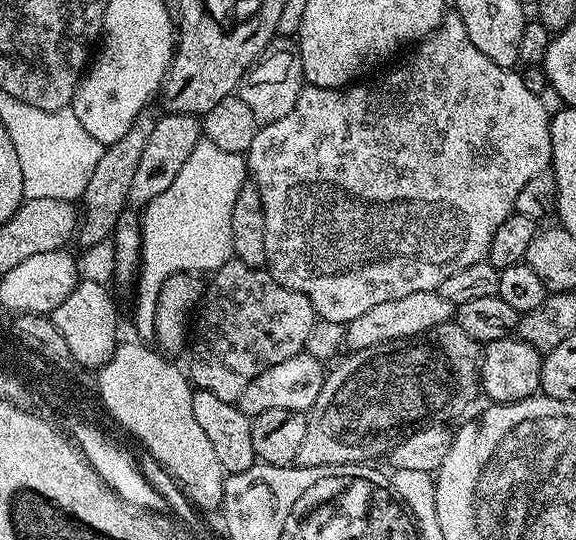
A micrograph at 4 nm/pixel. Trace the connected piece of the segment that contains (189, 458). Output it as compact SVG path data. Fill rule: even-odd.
M122 341L117 350L114 362L110 363L102 376L102 388L98 393L106 413L121 424L131 436L139 439L141 446L171 475L173 482L181 488L183 494L203 512L221 508L222 484L224 472L220 461L216 461L216 452L208 442L204 429L200 429L196 416L192 414L192 397L194 391L187 372L177 367L177 362L171 361L165 354L159 353L153 346L145 342L128 343Z

